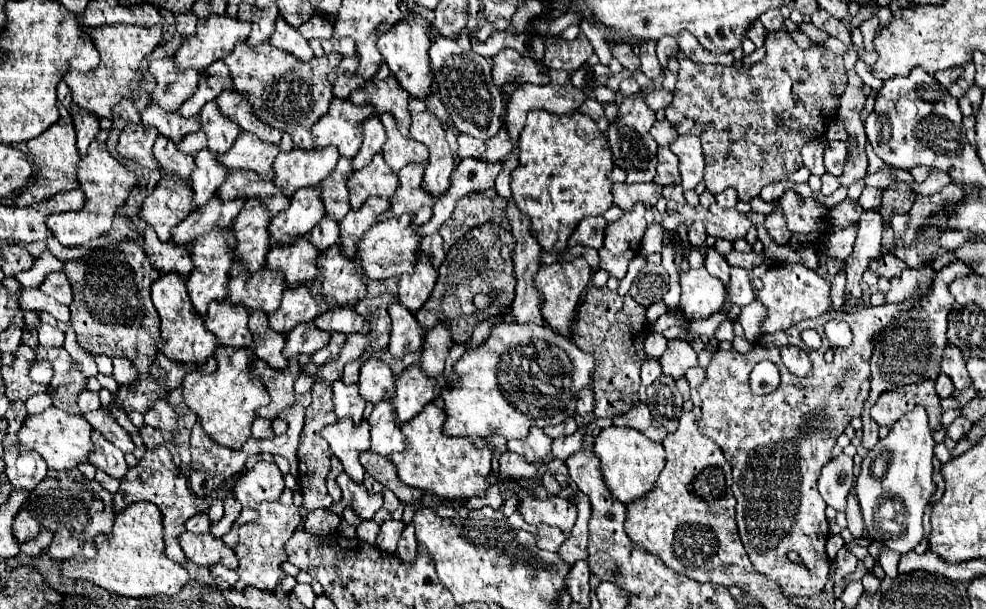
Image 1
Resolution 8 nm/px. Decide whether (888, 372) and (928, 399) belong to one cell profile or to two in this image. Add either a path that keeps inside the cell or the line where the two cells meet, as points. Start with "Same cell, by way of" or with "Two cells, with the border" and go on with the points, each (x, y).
Two cells, with the border (879, 426), (872, 419), (871, 410), (875, 402), (886, 391), (906, 385), (918, 384), (927, 380), (935, 382)

